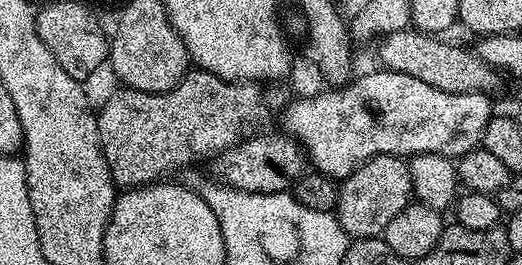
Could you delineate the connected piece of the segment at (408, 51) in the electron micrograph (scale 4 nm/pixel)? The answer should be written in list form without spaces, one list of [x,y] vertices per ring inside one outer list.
[[[406,30],[393,32],[384,37],[381,44],[381,60],[386,69],[399,74],[411,74],[411,78],[419,78],[419,82],[427,82],[427,86],[435,86],[444,92],[463,94],[464,92],[492,93],[497,84],[499,72],[492,68],[476,51],[460,48],[457,44],[444,44],[444,39],[436,35]]]

